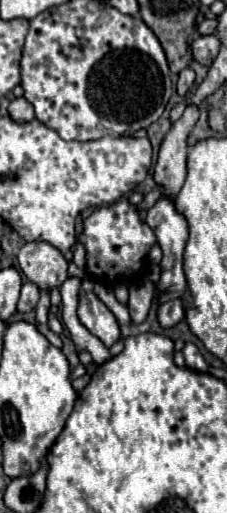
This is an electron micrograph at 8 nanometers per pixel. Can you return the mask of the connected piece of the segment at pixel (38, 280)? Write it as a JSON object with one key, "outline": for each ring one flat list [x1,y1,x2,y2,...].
{"outline":[[26,242,18,252,18,264,22,274,46,292,60,288,68,278,68,262,46,242]]}

